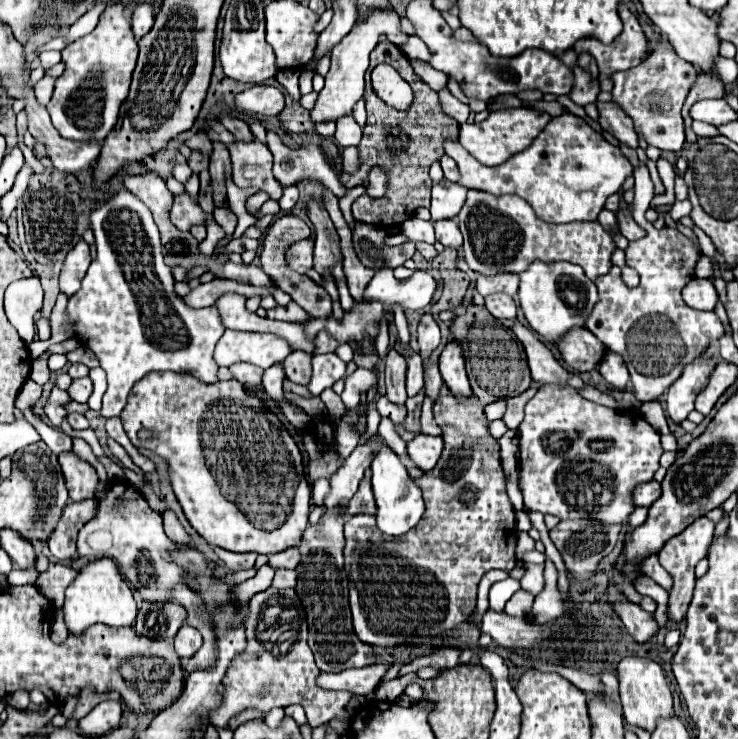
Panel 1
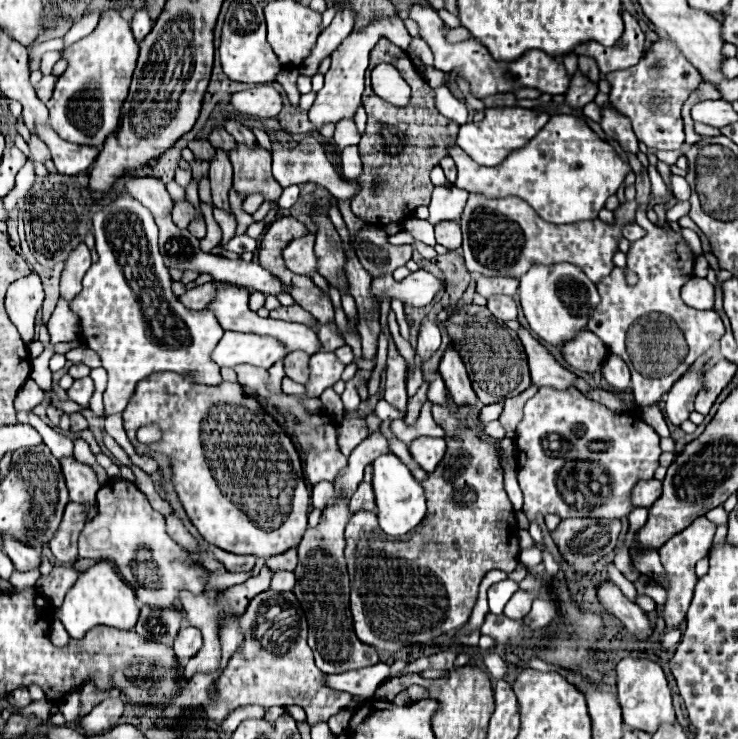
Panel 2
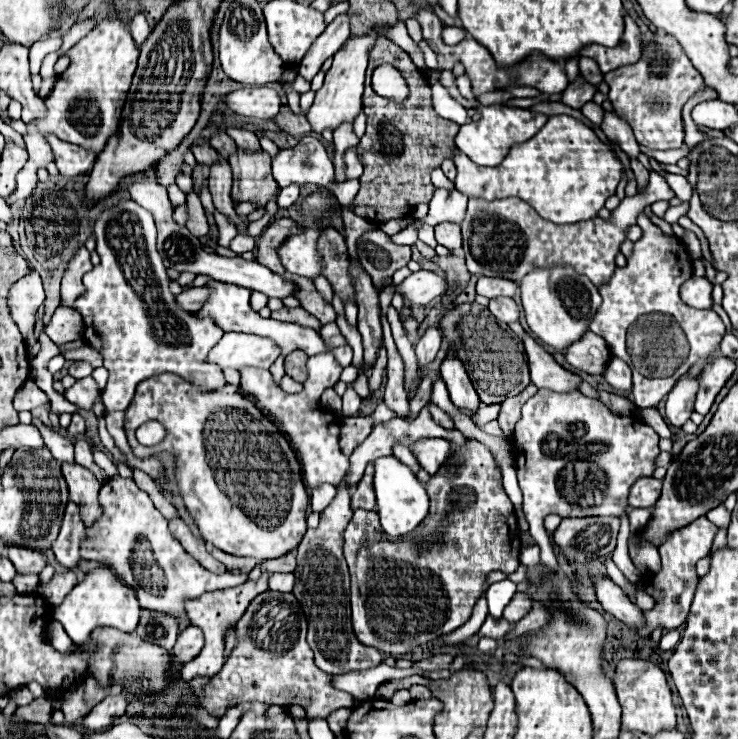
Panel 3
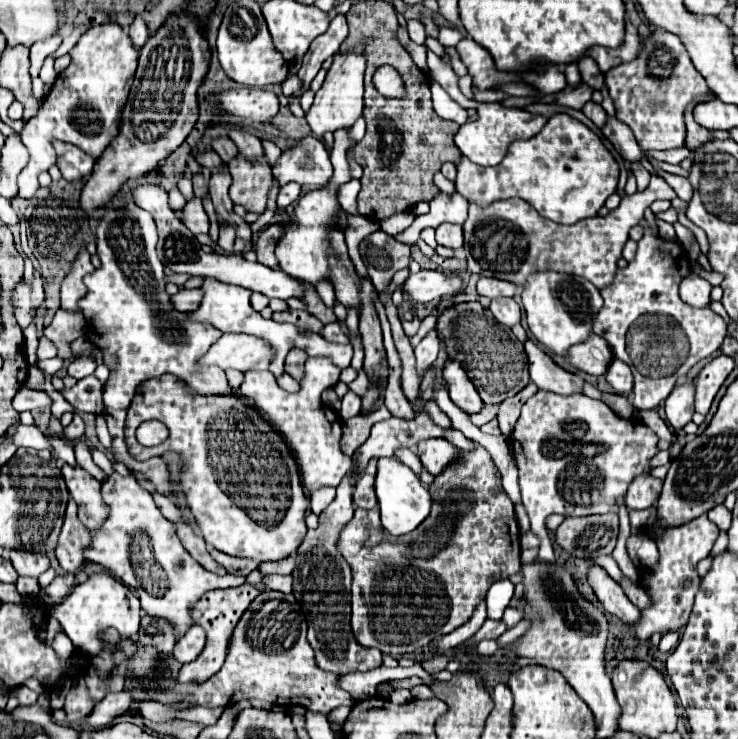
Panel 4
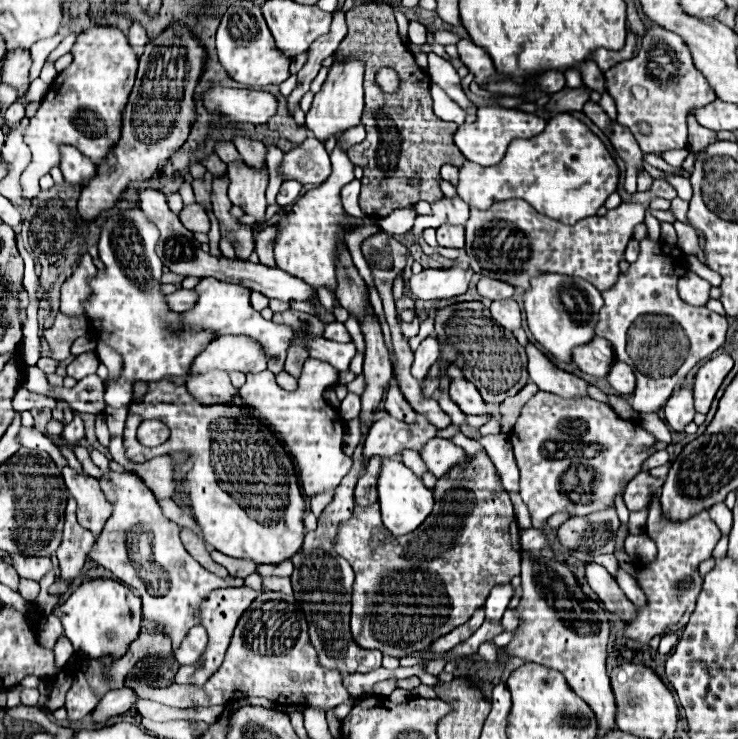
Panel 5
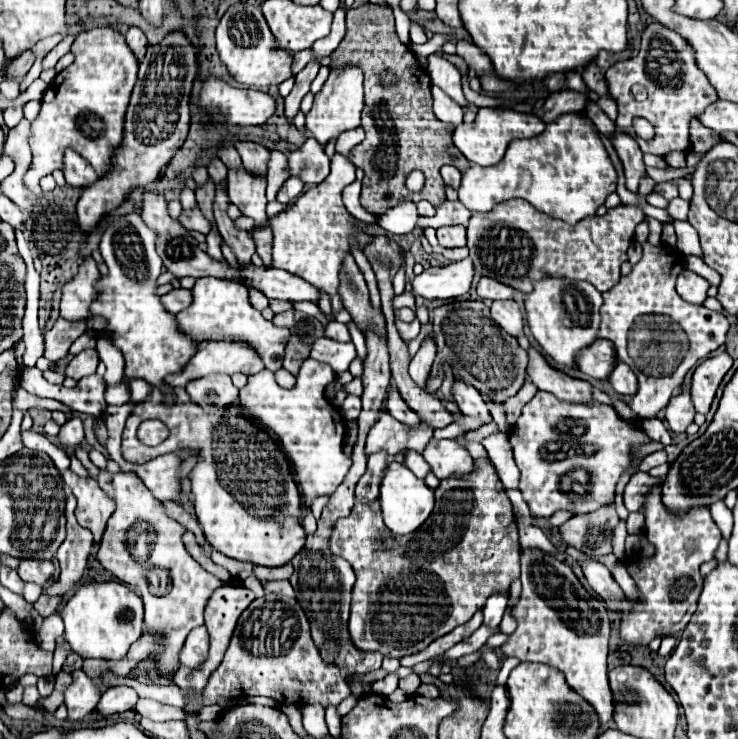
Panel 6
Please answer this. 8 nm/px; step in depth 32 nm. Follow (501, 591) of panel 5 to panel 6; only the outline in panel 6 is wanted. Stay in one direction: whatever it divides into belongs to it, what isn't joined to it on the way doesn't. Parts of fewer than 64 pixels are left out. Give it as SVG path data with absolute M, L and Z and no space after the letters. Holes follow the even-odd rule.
M504 590L504 592L494 592L486 606L482 608L484 612L484 624L488 626L500 626L500 620L508 608L508 598L510 598L510 590Z

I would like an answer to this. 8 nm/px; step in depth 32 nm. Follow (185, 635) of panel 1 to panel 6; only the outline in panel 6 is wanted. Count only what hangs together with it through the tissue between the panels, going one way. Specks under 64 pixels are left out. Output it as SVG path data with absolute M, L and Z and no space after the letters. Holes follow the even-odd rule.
M198 626L188 634L178 658L180 664L196 668L206 658L206 652L208 652L208 632L204 626Z

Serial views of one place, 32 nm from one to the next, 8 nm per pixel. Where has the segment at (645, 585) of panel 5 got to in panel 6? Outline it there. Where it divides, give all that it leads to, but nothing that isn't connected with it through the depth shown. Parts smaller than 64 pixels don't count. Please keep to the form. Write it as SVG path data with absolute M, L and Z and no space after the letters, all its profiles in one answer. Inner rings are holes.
M652 488L646 496L644 514L646 536L656 546L656 554L652 558L630 562L630 576L636 580L644 600L642 604L632 602L632 612L622 618L620 626L622 640L634 644L650 644L656 636L676 636L684 630L684 626L688 626L702 590L702 576L698 568L702 562L714 558L714 550L722 540L708 508L696 508L686 516L676 518L664 508L660 488Z

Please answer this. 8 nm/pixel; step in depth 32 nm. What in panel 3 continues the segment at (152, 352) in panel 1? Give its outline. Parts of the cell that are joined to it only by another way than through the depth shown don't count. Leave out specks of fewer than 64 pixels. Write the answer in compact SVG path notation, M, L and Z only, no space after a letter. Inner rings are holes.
M130 198L120 200L96 216L94 236L100 264L84 276L86 290L72 308L84 320L82 338L102 354L104 368L110 372L102 392L106 414L128 408L122 402L130 402L136 386L154 374L174 372L194 386L222 388L226 380L222 380L220 366L208 364L206 358L224 332L212 318L198 318L196 312L182 310L174 300L166 266L156 248L152 214Z

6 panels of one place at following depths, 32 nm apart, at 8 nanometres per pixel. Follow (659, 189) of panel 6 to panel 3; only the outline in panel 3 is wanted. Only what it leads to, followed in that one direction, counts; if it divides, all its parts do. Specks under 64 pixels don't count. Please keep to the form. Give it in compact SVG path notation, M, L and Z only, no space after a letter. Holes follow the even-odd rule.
M650 170L650 186L644 196L624 198L620 206L612 212L610 220L592 218L576 224L552 224L544 218L540 218L532 206L528 206L520 198L500 198L500 200L482 200L482 198L470 198L466 216L460 222L462 234L464 234L464 254L466 254L466 266L472 274L492 276L492 278L508 278L520 282L528 270L536 266L562 266L568 264L576 268L576 272L590 278L596 286L604 284L616 264L614 258L620 252L620 244L626 240L626 228L636 224L638 214L658 202L658 200L670 200L674 198L674 192L666 184L666 180L656 172Z

